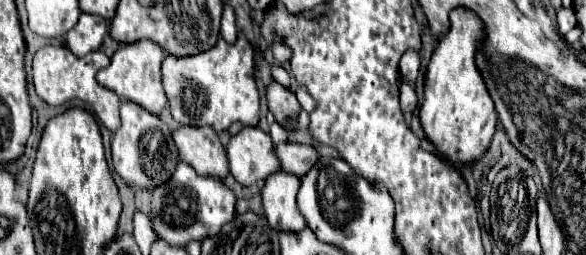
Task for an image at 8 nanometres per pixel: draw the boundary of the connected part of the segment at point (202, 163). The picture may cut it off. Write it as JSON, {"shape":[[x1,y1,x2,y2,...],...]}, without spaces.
{"shape":[[181,126,173,132,173,140,179,150,179,160,191,164,199,174,221,180,229,174,225,146,209,126]]}

